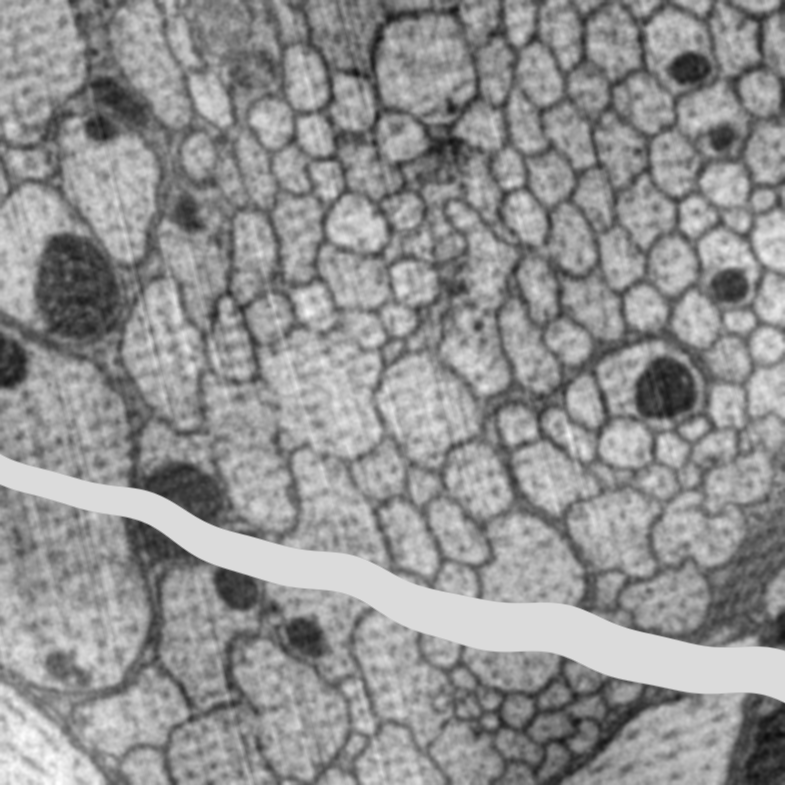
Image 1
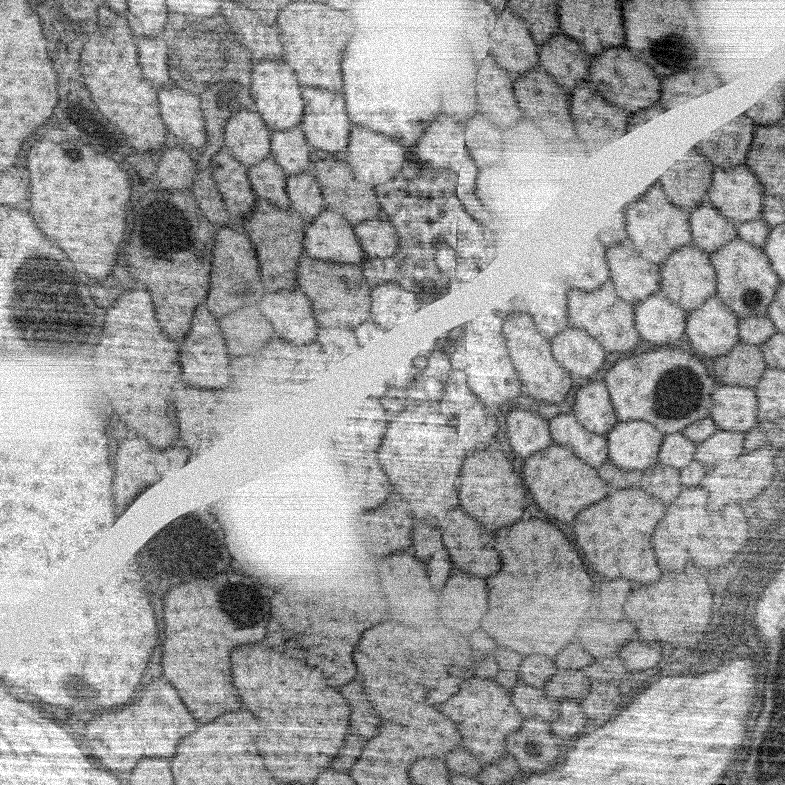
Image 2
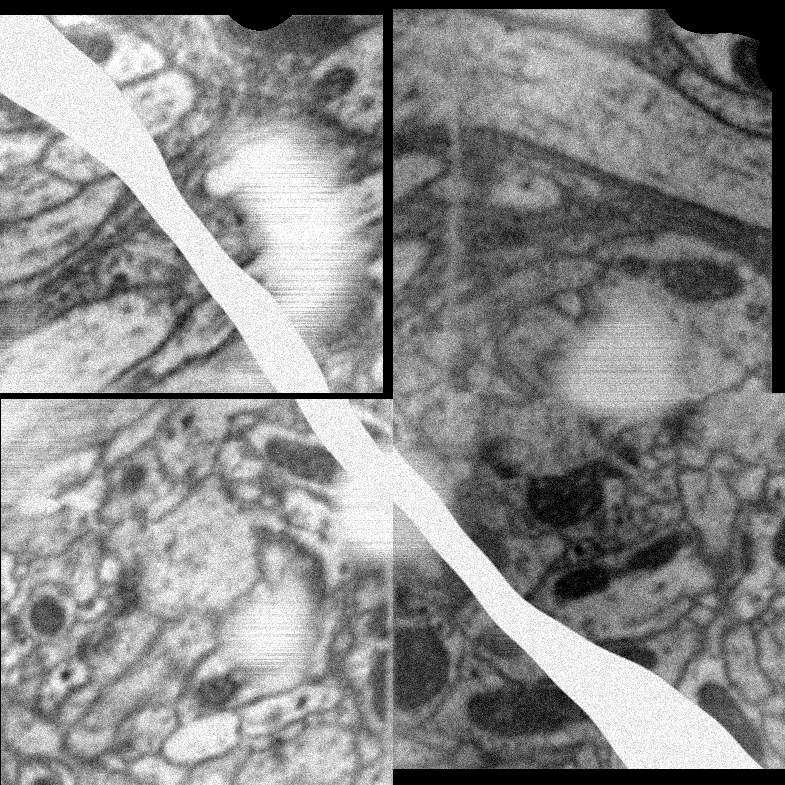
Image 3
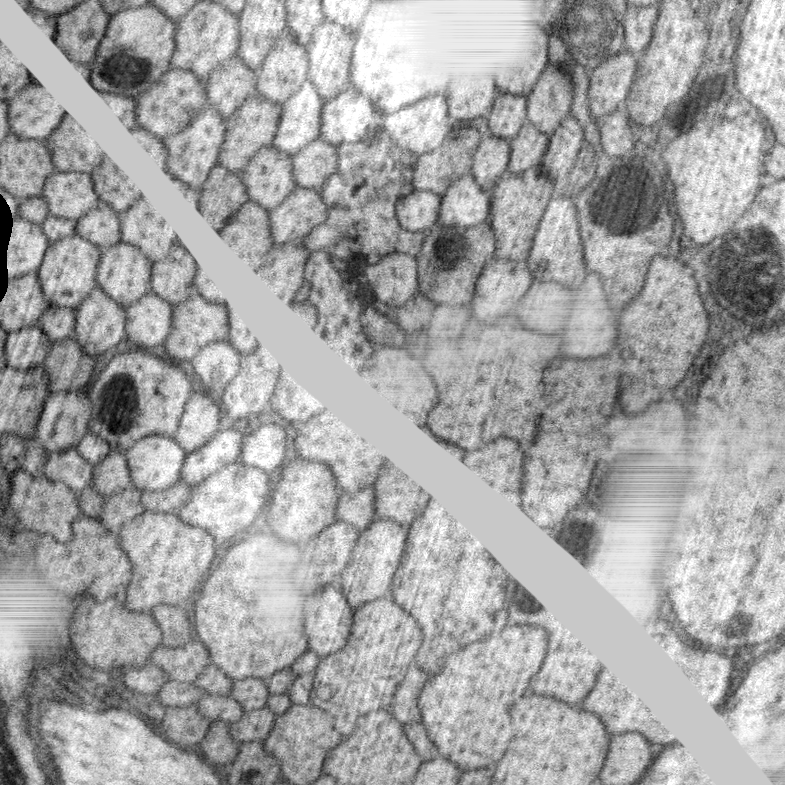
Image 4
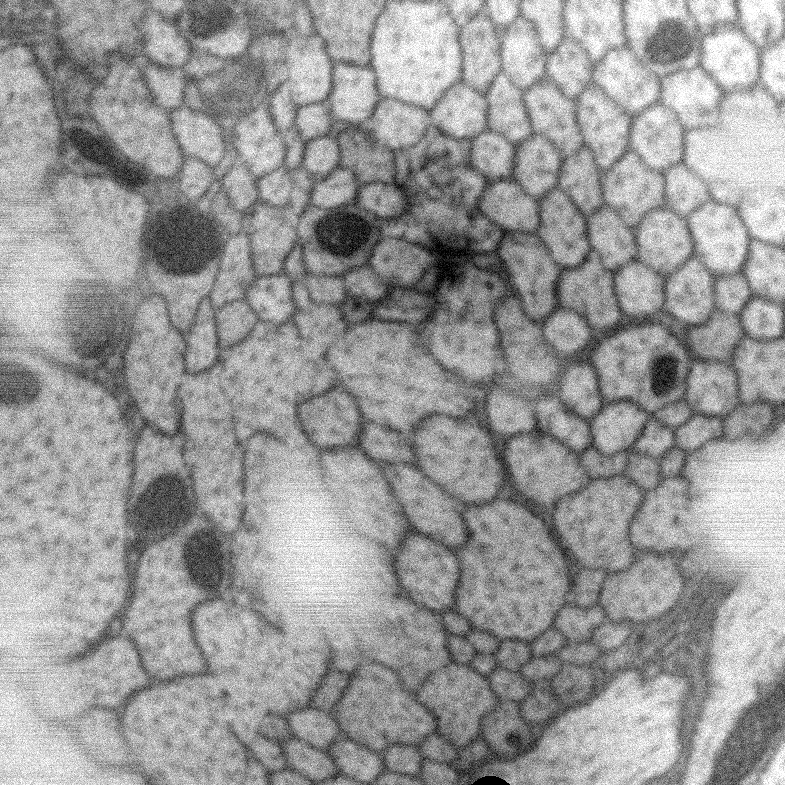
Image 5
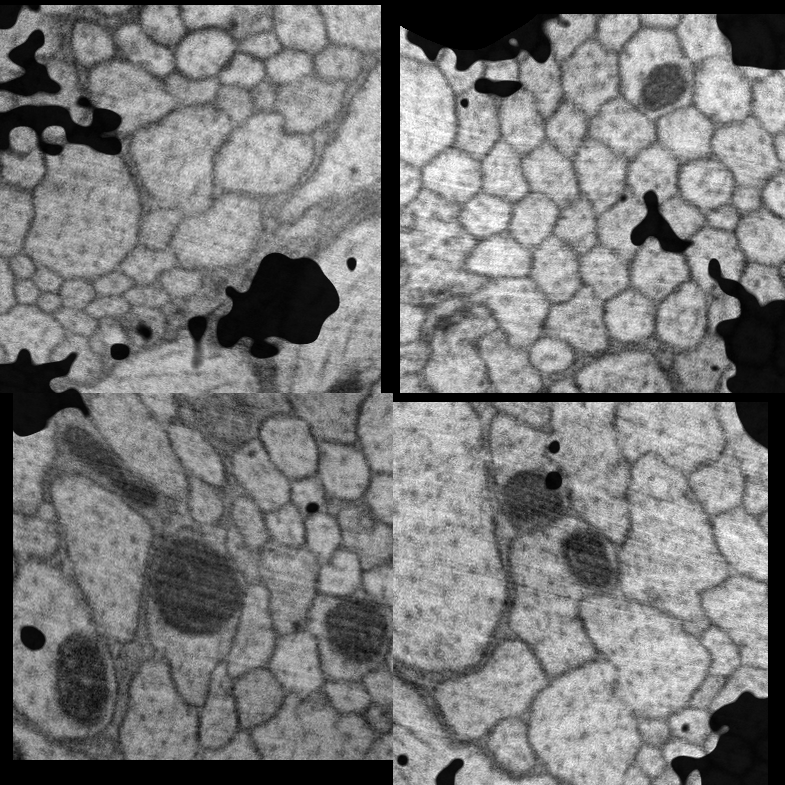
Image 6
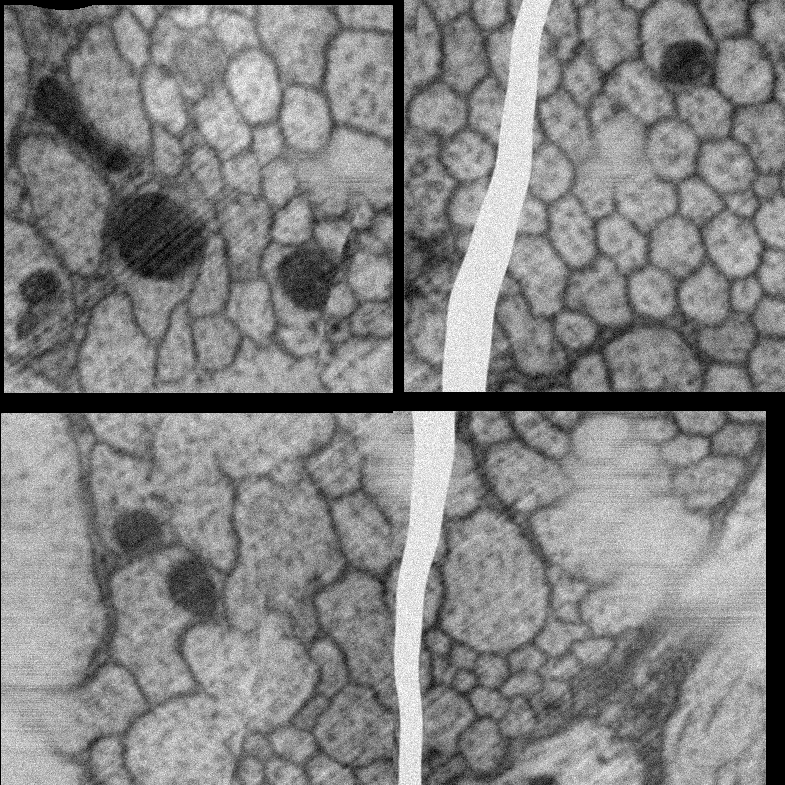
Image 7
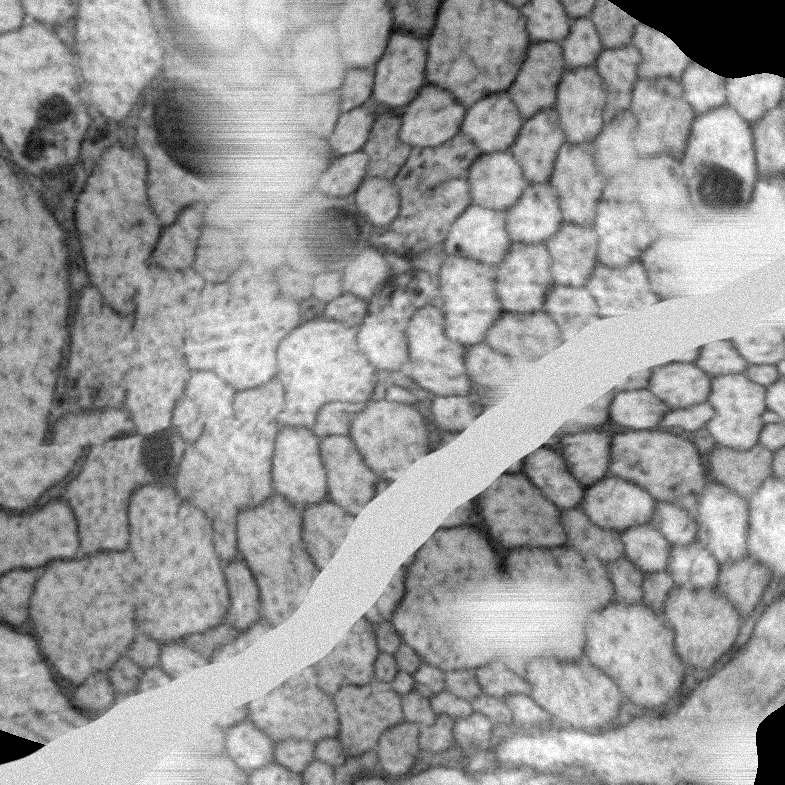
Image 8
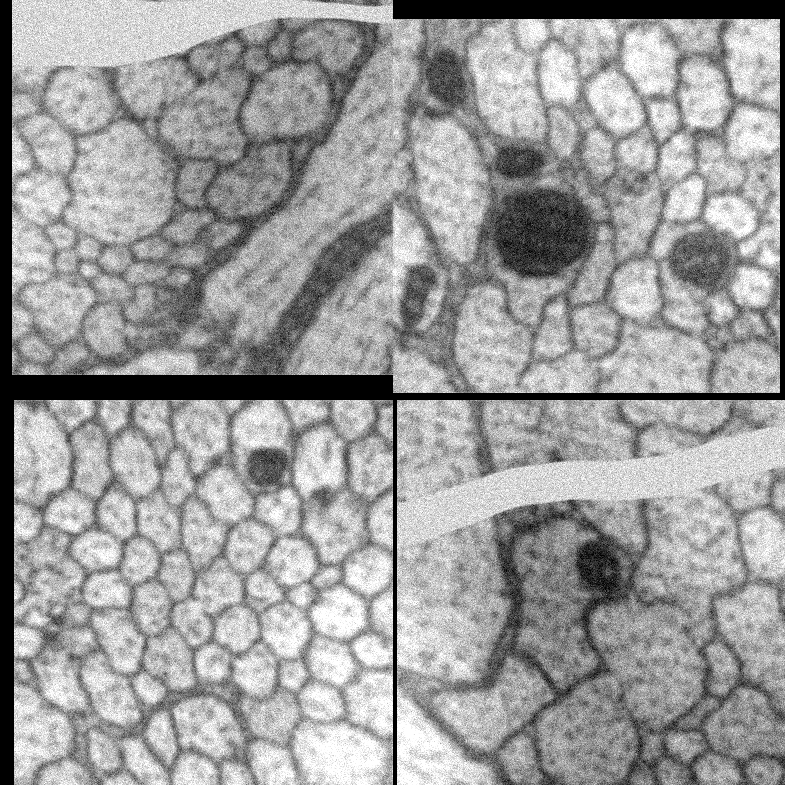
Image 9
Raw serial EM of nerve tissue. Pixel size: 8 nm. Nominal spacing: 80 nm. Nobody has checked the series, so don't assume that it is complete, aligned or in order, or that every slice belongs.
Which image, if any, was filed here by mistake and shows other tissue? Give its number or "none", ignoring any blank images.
3

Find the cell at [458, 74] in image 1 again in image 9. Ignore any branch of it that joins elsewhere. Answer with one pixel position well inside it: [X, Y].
[775, 58]

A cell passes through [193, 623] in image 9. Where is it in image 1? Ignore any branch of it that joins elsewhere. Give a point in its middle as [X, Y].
[620, 262]

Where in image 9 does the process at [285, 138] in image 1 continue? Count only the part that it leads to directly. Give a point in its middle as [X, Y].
[609, 95]

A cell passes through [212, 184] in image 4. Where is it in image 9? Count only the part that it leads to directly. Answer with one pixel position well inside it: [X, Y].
[176, 574]

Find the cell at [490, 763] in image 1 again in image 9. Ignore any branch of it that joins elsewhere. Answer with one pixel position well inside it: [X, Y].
[58, 305]

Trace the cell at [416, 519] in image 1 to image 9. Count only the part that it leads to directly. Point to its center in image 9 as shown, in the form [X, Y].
[770, 553]

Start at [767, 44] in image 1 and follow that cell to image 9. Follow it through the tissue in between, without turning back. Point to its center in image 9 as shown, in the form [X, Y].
[352, 411]

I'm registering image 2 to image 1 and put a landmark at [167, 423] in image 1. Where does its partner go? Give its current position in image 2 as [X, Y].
[149, 443]

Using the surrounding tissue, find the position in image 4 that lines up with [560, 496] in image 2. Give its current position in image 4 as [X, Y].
[223, 517]

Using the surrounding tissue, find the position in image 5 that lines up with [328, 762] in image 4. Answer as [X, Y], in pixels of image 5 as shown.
[439, 723]

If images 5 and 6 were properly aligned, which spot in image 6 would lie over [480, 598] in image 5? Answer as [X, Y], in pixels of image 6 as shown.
[52, 241]

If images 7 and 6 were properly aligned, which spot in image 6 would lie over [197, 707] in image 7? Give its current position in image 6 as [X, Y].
[591, 670]

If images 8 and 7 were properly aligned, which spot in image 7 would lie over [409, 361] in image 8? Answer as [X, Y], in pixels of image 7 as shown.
[505, 349]

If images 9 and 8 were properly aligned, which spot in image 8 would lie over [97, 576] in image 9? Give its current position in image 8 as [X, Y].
[474, 208]

